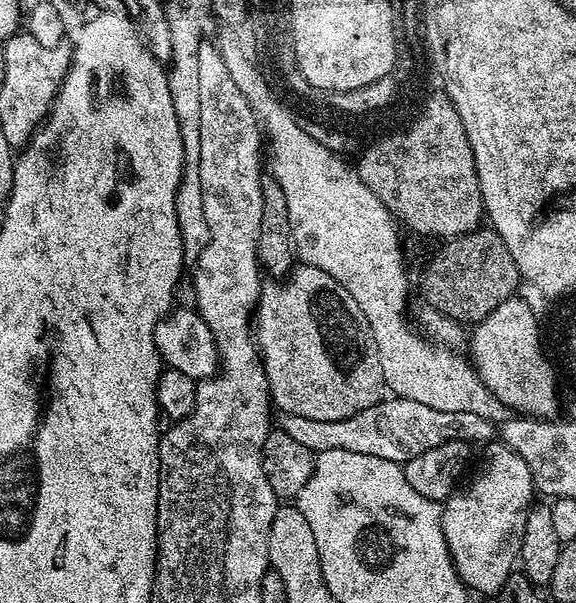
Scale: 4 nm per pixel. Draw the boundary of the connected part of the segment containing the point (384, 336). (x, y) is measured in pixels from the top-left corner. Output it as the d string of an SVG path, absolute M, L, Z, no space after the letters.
M232 42L222 50L226 60L226 68L230 68L230 76L234 76L234 84L238 84L242 96L250 104L260 123L266 146L272 149L272 166L270 173L282 184L282 192L286 192L286 209L290 212L290 228L295 253L299 261L306 266L313 266L338 280L365 313L370 322L378 343L379 356L382 360L383 378L385 387L395 396L408 400L415 400L428 408L435 408L440 412L471 412L482 416L493 424L501 424L511 417L511 409L502 404L482 384L471 365L460 360L449 347L437 345L423 335L413 332L406 320L406 304L408 302L408 274L404 264L404 254L400 251L400 238L396 235L397 223L392 214L366 188L351 165L347 166L339 157L337 151L319 143L306 131L299 127L299 117L287 110L289 107L276 99L277 91L273 83L266 77L265 71L259 70L257 59L247 54L238 43Z

